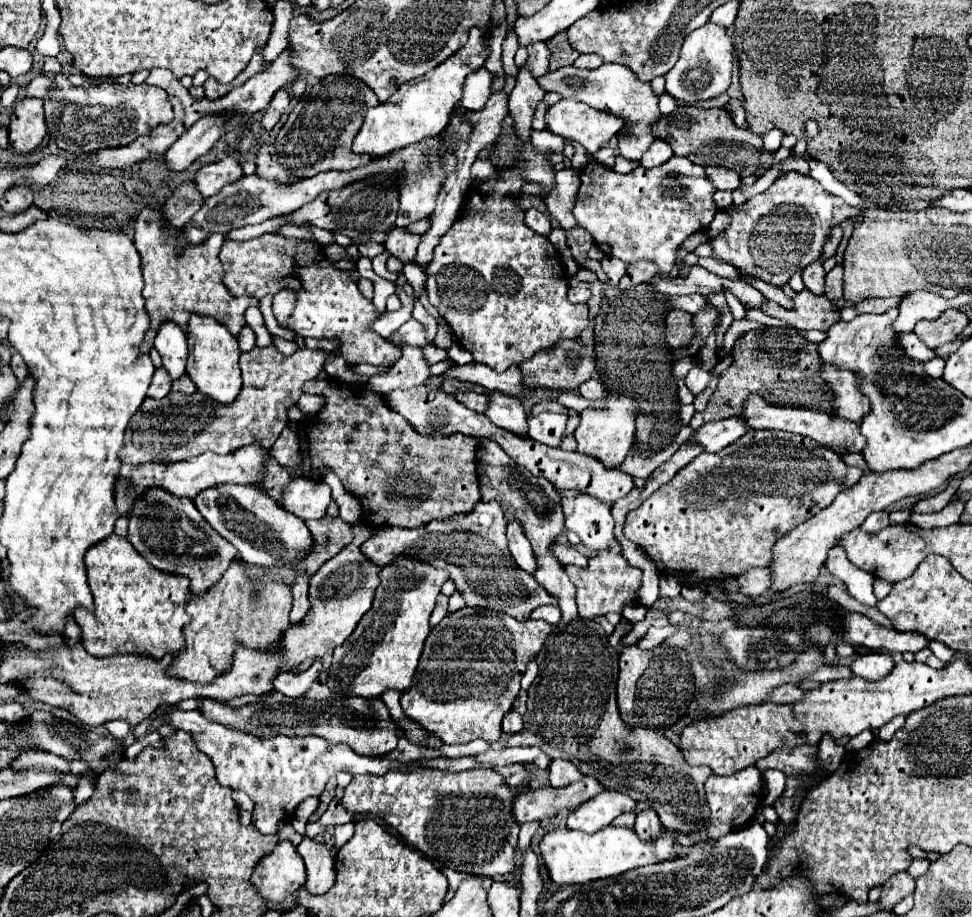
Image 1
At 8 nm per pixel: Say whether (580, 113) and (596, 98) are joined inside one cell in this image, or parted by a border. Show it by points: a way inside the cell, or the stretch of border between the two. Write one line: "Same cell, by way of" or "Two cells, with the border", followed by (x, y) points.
Two cells, with the border (563, 99), (584, 102), (595, 110), (602, 110), (603, 112), (618, 116), (622, 120), (621, 131)

